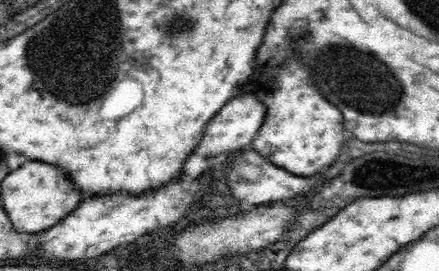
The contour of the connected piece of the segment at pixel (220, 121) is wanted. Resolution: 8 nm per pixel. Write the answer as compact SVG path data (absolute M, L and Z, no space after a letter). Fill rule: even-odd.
M254 94L233 97L222 106L222 109L208 123L204 129L203 139L194 149L198 156L213 156L238 152L244 147L249 147L253 138L257 135L266 115L266 107Z

